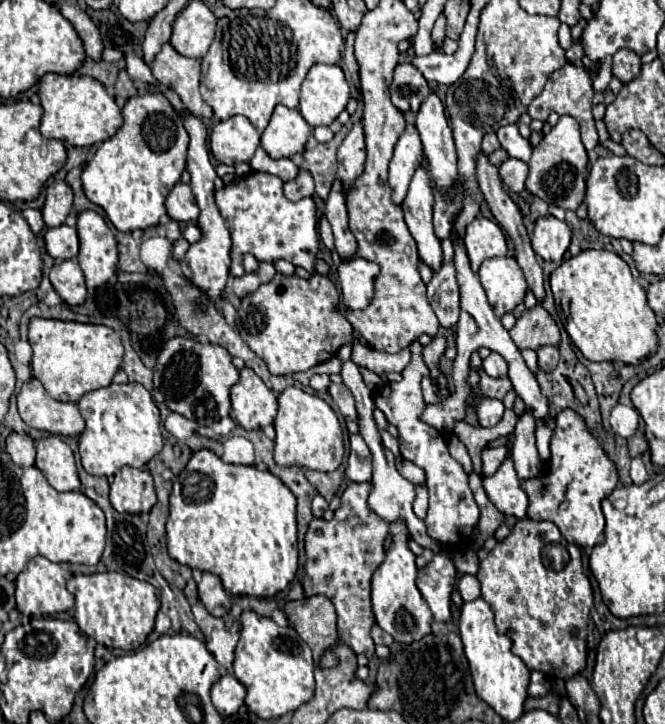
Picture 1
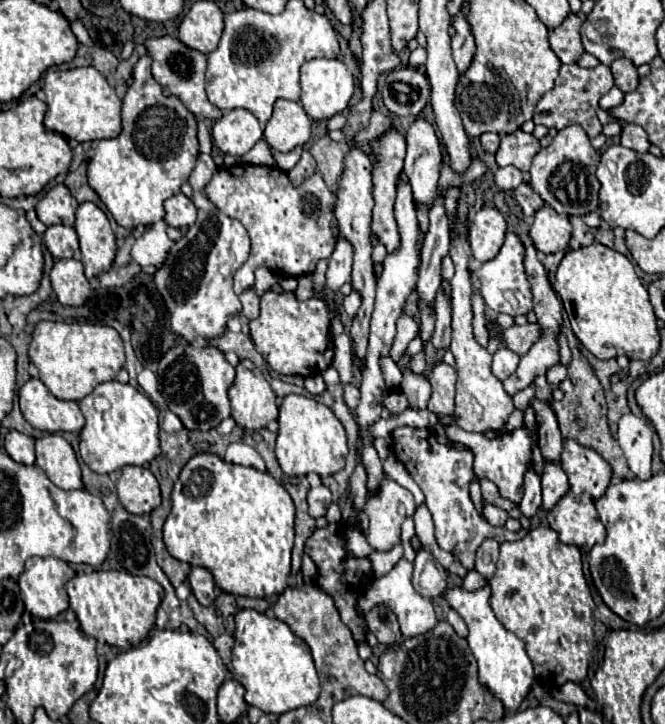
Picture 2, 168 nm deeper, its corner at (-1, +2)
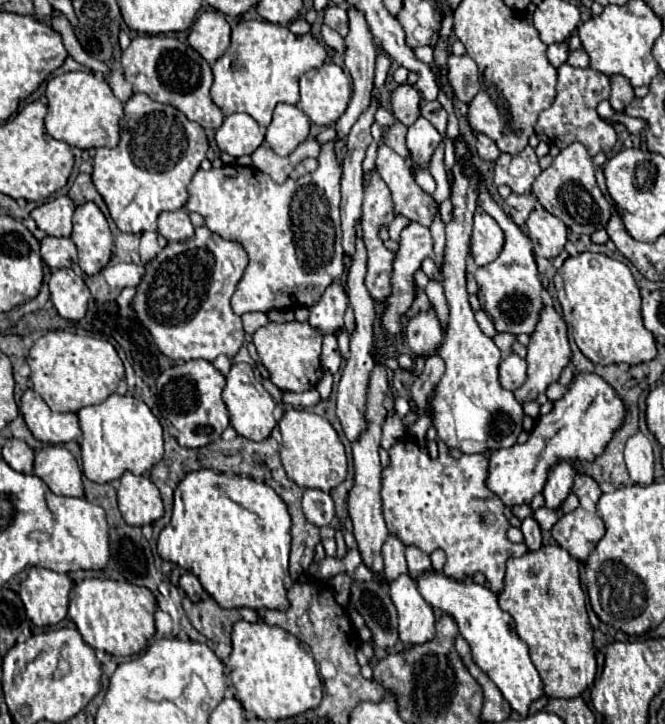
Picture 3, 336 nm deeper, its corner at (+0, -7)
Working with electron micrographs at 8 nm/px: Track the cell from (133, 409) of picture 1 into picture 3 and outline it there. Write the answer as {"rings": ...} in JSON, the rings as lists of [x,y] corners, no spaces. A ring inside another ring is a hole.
{"rings":[[[113,393],[101,405],[83,407],[77,417],[83,431],[83,473],[95,483],[111,483],[119,479],[125,471],[141,475],[163,459],[161,423],[139,397]]]}

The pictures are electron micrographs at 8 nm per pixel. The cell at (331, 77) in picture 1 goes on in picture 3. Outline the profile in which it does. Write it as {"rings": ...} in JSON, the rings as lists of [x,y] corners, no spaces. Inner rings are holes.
{"rings":[[[333,61],[307,71],[301,77],[299,107],[315,125],[335,125],[351,99],[351,79]]]}

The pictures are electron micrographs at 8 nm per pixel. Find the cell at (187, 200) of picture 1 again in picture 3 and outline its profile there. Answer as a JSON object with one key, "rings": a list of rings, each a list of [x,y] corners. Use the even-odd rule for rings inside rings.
{"rings":[[[187,209],[163,211],[159,215],[159,235],[167,241],[187,241],[195,235],[195,227],[189,221]]]}

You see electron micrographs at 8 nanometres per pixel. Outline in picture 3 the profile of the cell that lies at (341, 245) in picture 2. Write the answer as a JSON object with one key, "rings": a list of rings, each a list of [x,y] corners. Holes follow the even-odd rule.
{"rings":[[[331,285],[321,301],[309,309],[309,325],[315,327],[321,335],[337,335],[339,351],[343,357],[349,355],[349,333],[343,325],[343,315],[347,309],[347,295],[341,285]]]}

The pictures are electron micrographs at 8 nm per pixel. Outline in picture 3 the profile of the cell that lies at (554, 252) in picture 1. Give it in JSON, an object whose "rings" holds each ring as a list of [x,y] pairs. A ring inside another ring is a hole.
{"rings":[[[539,203],[535,205],[535,209],[531,211],[529,219],[527,219],[527,229],[529,229],[529,237],[535,245],[535,255],[545,257],[545,259],[553,259],[557,257],[565,243],[567,243],[567,227],[561,219],[557,219],[555,215],[547,213]]]}

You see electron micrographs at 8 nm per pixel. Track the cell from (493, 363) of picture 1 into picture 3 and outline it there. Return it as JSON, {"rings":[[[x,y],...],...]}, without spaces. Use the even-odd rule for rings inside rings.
{"rings":[[[509,355],[501,361],[499,365],[499,381],[507,391],[515,391],[517,387],[521,387],[525,383],[525,371],[527,371],[527,363],[525,359],[521,359],[519,355]]]}

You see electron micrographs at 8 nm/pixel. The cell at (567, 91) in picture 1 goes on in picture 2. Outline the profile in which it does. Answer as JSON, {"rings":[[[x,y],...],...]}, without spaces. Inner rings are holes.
{"rings":[[[564,64],[560,68],[560,76],[556,78],[556,84],[550,92],[546,92],[540,102],[536,104],[534,110],[534,124],[542,124],[548,128],[564,128],[570,124],[580,124],[588,138],[596,138],[602,132],[602,124],[596,116],[596,108],[598,108],[598,100],[614,86],[612,80],[612,72],[608,66],[598,64],[596,68],[582,68],[578,64]]]}

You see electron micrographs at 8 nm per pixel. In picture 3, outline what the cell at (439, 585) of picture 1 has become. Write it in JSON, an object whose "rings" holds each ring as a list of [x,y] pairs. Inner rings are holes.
{"rings":[[[405,547],[405,559],[407,559],[407,565],[409,565],[409,575],[415,579],[419,577],[421,573],[429,571],[431,569],[431,561],[429,561],[429,555],[423,553],[421,549],[415,549],[415,547]]]}

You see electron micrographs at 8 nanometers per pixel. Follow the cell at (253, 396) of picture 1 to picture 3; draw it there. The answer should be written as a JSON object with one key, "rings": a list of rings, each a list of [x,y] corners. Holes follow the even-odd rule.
{"rings":[[[233,363],[231,371],[229,371],[229,375],[225,379],[227,379],[227,385],[223,389],[223,401],[225,401],[227,409],[229,409],[230,426],[245,439],[251,439],[251,441],[267,439],[271,429],[277,425],[275,419],[273,419],[275,401],[267,393],[267,389],[255,379],[255,373],[253,373],[251,365]]]}

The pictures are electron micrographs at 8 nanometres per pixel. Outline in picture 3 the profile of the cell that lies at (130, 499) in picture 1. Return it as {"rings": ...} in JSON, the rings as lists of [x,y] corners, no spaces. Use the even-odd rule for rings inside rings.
{"rings":[[[123,473],[117,489],[119,511],[127,525],[151,525],[163,517],[163,501],[159,489],[151,483],[149,477]]]}

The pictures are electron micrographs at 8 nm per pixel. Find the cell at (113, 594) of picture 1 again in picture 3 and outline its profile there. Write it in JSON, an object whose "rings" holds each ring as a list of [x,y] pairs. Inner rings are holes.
{"rings":[[[83,579],[73,587],[73,595],[77,605],[73,621],[83,641],[93,649],[127,657],[141,653],[147,647],[147,641],[155,635],[153,613],[157,609],[157,601],[147,587],[113,579]]]}

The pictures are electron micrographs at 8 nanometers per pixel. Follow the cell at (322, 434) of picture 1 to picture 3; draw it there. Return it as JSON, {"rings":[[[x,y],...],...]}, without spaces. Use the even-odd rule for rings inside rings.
{"rings":[[[287,407],[283,419],[279,421],[279,429],[283,435],[281,443],[283,467],[289,479],[293,479],[299,487],[331,491],[347,477],[347,457],[343,443],[339,441],[337,431],[325,417],[319,417],[305,409]]]}

